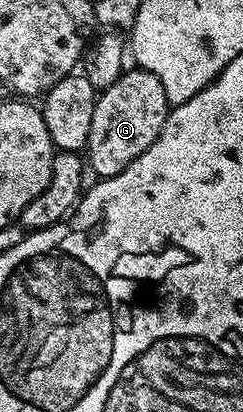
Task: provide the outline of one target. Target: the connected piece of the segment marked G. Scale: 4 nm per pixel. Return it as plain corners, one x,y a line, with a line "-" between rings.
141,69
133,70
123,70
112,85
97,92
94,101
84,159
98,179
116,177
116,173
128,169
160,137
160,129
164,129
164,121
170,115
171,105
168,97
164,97
160,77

